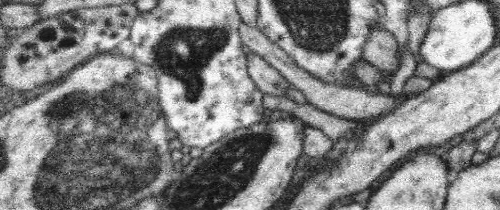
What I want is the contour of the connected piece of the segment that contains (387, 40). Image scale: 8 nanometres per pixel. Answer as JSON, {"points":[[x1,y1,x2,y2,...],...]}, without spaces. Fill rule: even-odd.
{"points":[[373,27,370,32,362,50,362,58,381,71,389,71,385,80,390,83,400,65,399,45,395,37,384,28]]}

